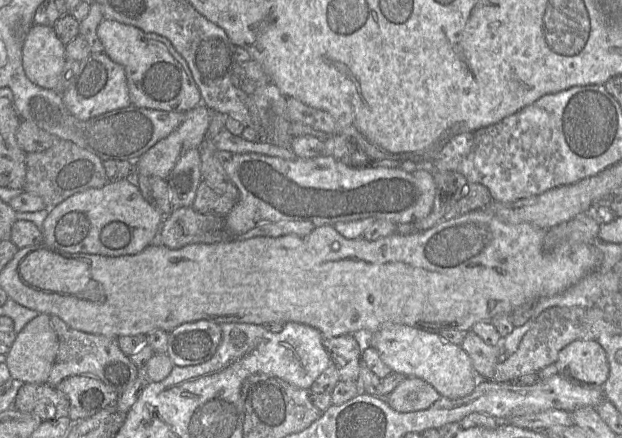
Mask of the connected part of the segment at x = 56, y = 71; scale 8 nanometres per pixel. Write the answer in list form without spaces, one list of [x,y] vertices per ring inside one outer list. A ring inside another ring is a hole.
[[[32,25],[22,44],[22,66],[34,84],[54,90],[66,62],[65,47],[54,28]]]

